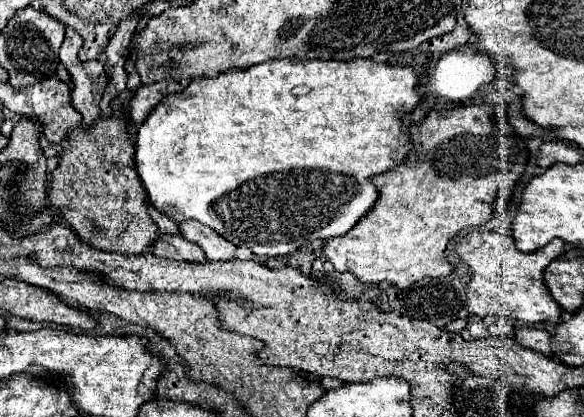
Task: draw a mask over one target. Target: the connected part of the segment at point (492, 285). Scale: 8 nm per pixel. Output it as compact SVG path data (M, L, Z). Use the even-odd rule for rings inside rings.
M480 229L462 237L456 243L454 253L470 269L470 283L466 289L466 307L478 317L502 315L512 317L524 323L542 323L542 321L560 321L562 309L550 297L542 283L542 273L552 259L564 253L566 245L560 239L552 239L542 251L524 253L514 245L514 237L506 229Z

